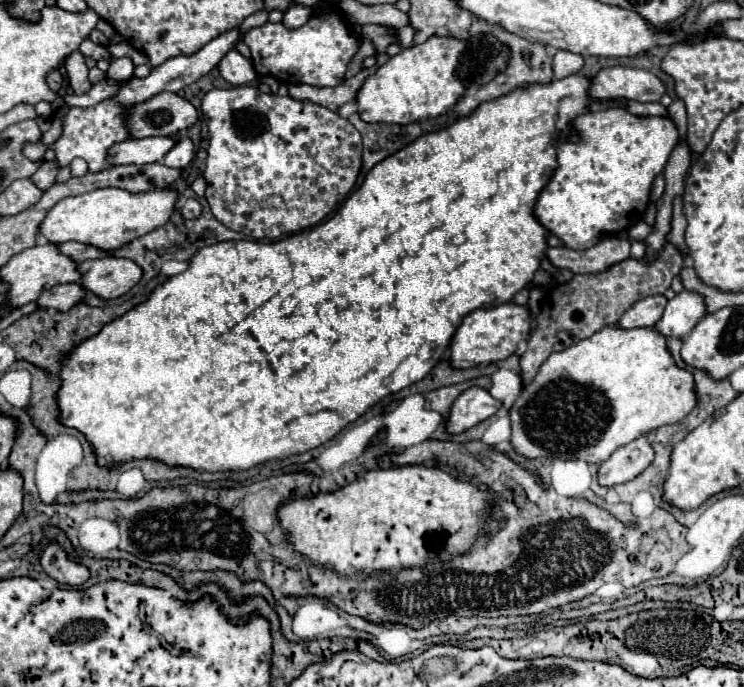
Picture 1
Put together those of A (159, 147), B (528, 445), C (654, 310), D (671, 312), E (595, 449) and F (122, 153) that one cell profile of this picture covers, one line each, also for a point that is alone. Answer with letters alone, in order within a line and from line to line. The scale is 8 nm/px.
A F
B E
C
D

